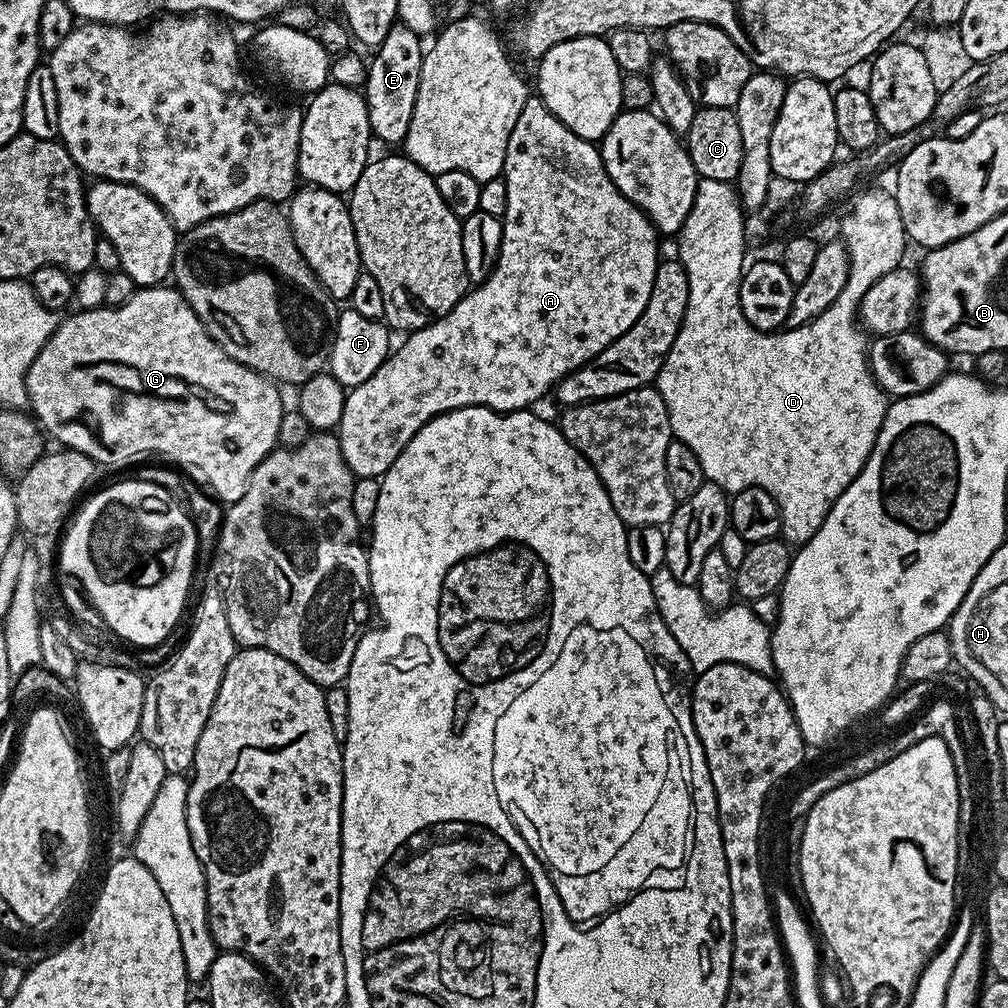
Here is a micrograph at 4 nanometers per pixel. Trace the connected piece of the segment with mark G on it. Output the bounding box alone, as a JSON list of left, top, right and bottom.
[24,287,286,506]

